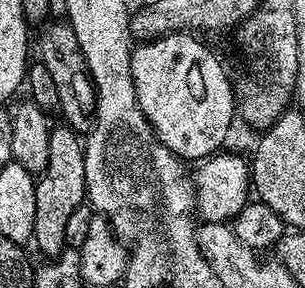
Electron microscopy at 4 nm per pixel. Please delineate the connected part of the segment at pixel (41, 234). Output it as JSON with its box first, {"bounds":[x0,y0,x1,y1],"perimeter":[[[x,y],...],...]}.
{"bounds":[33,123,87,259],"perimeter":[[[65,123],[55,124],[51,128],[48,145],[48,167],[36,181],[36,227],[33,240],[38,241],[38,249],[43,253],[43,258],[53,259],[67,248],[66,232],[72,211],[76,211],[76,207],[87,200],[84,175],[86,150],[79,130],[72,129]]]}

